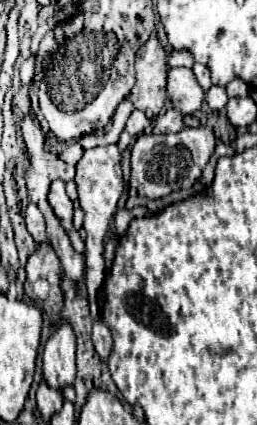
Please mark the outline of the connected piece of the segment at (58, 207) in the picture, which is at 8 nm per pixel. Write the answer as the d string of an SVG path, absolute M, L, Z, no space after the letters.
M55 179L49 185L49 193L47 193L47 203L53 209L53 213L57 215L57 219L61 221L61 225L65 227L65 231L69 233L73 247L77 253L85 255L85 243L79 239L79 233L73 227L73 203L69 201L69 197L65 195L65 183L61 179Z

